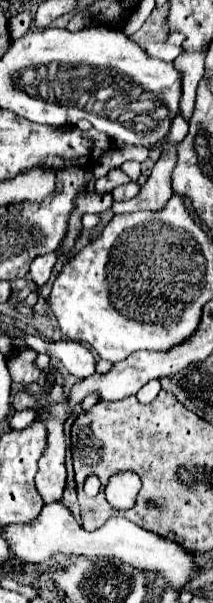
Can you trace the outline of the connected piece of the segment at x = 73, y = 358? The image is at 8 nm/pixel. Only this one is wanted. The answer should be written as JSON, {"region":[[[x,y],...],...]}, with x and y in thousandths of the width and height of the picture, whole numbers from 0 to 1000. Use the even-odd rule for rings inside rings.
{"region":[[[117,554],[108,561],[127,564],[127,574],[155,577],[164,584],[202,584],[249,594],[277,594],[286,607],[371,630],[408,627],[446,617],[446,594],[437,594],[427,580],[408,574],[390,574],[380,567],[333,567],[333,564],[230,567],[230,564],[155,557],[155,554]]]}

